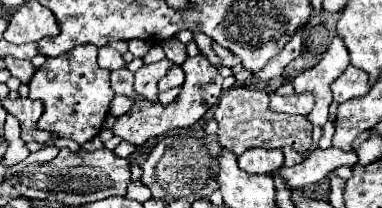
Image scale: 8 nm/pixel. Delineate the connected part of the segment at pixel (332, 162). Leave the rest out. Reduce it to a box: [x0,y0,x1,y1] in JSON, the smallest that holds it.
[278,147,358,191]

